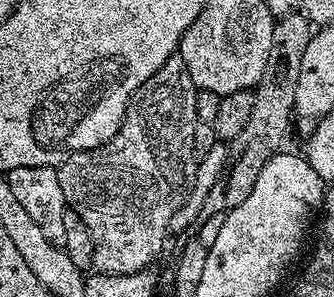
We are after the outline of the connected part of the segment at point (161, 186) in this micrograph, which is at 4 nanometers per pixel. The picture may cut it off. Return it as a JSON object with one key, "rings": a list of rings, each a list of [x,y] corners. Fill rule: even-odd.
{"rings":[[[177,57],[168,59],[159,70],[151,76],[148,81],[134,93],[131,98],[126,115],[122,121],[122,127],[116,132],[116,136],[112,136],[112,140],[108,140],[104,145],[98,146],[94,150],[83,150],[74,152],[65,160],[58,163],[56,169],[58,179],[60,180],[60,188],[64,188],[64,200],[67,207],[76,212],[76,216],[80,216],[80,220],[84,220],[84,224],[88,224],[88,232],[92,232],[92,244],[94,245],[94,261],[93,269],[99,274],[140,274],[143,273],[154,262],[154,257],[162,250],[162,245],[166,242],[166,225],[174,218],[174,213],[178,210],[178,205],[182,202],[182,193],[187,193],[188,179],[192,174],[192,167],[196,162],[196,154],[194,158],[194,133],[200,130],[200,123],[196,116],[196,96],[199,89],[194,85],[192,76],[188,76],[188,72],[184,68],[184,64]]]}

